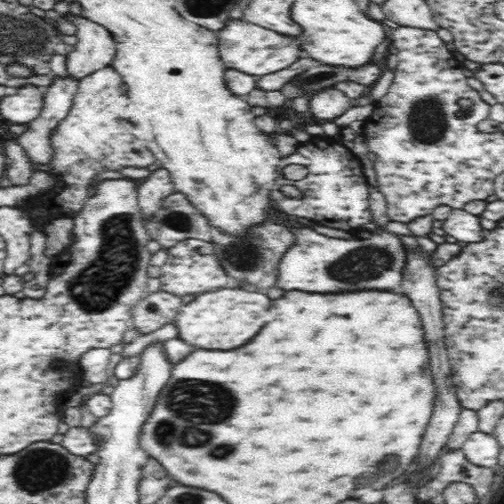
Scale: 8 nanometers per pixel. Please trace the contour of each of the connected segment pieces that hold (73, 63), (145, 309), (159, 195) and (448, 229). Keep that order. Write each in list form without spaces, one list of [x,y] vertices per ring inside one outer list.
[[[66,16],[76,26],[78,42],[72,46],[72,52],[66,54],[68,78],[78,82],[85,76],[111,66],[116,54],[116,43],[112,35],[100,26],[82,16]]]
[[[162,290],[146,293],[132,307],[133,327],[140,333],[148,335],[156,328],[166,325],[166,322],[172,322],[180,308],[182,308],[182,300],[174,294]]]
[[[166,170],[149,171],[137,186],[138,200],[143,216],[152,216],[162,206],[162,201],[175,192],[170,175]]]
[[[452,209],[452,214],[443,220],[442,228],[447,236],[456,238],[460,244],[476,244],[484,240],[483,228],[478,217],[464,209]]]

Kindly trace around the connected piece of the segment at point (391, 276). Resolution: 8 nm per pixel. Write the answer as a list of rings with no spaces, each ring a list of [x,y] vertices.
[[[297,224],[290,226],[295,234],[296,244],[284,254],[280,262],[276,286],[282,290],[302,292],[358,292],[372,290],[395,292],[401,285],[407,266],[407,251],[400,239],[386,231],[386,240],[380,236],[362,239],[342,239],[322,236],[311,227]]]

